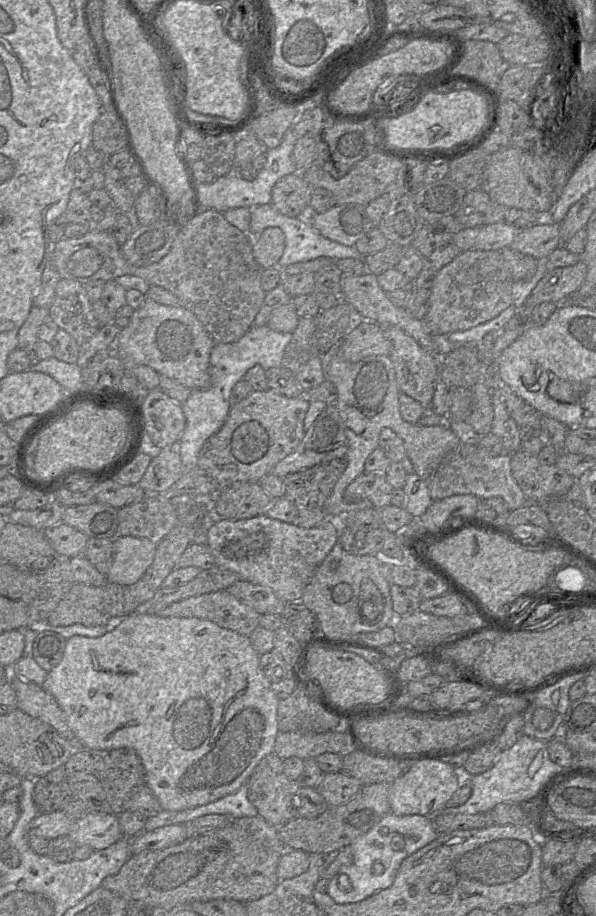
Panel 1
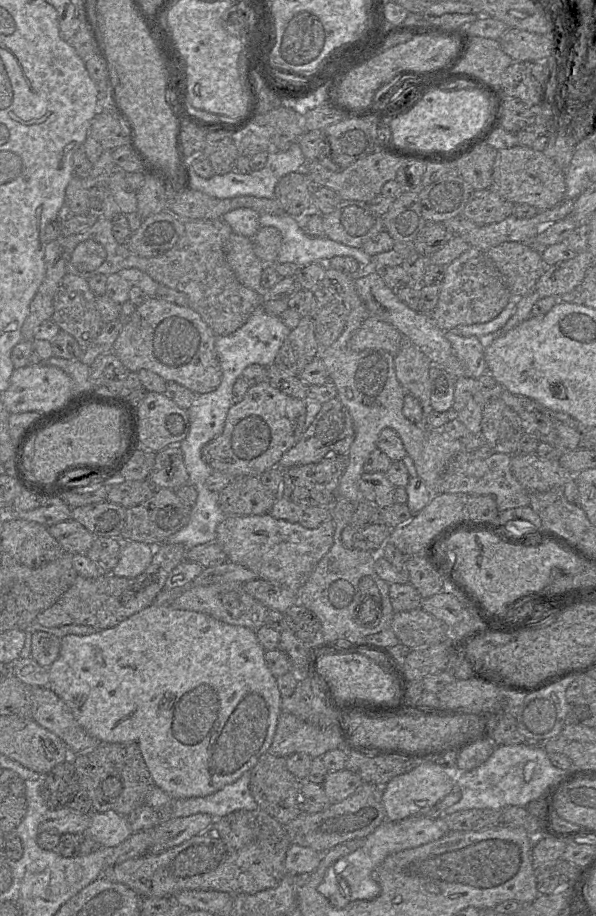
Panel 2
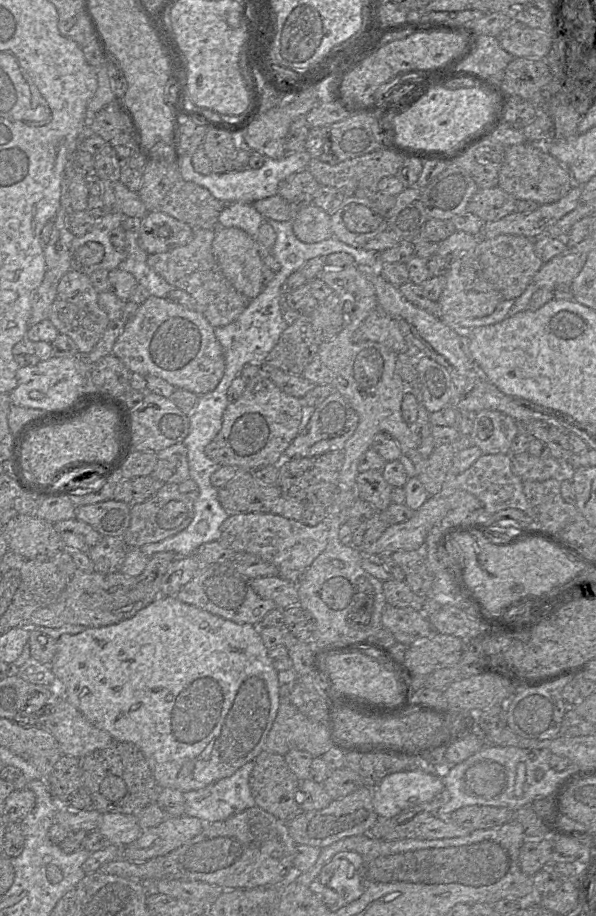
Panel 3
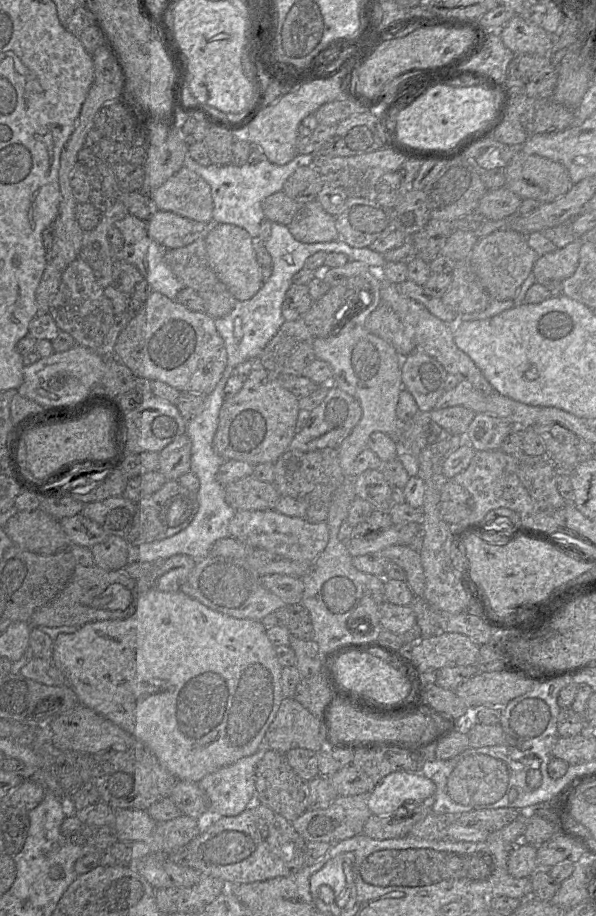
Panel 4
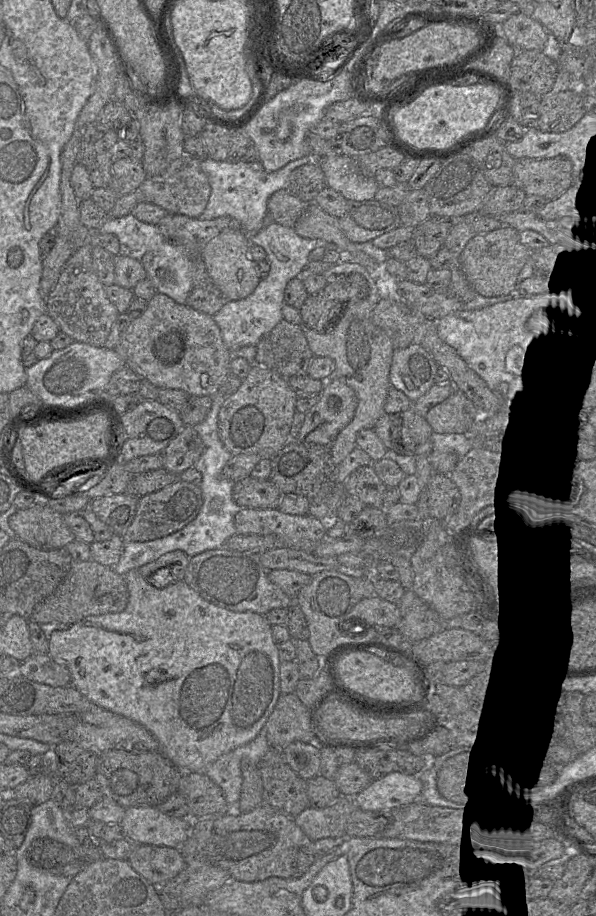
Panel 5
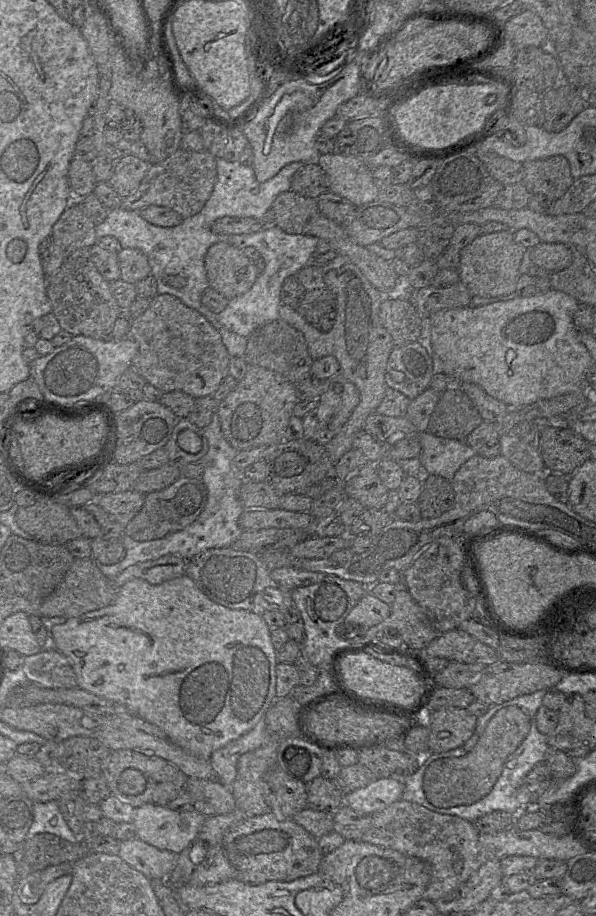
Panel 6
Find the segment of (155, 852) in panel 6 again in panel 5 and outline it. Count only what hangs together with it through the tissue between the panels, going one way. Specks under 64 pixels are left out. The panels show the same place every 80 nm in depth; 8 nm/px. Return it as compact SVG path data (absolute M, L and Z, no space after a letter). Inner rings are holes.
M138 844L127 861L151 884L160 886L176 877L185 867L179 848Z

